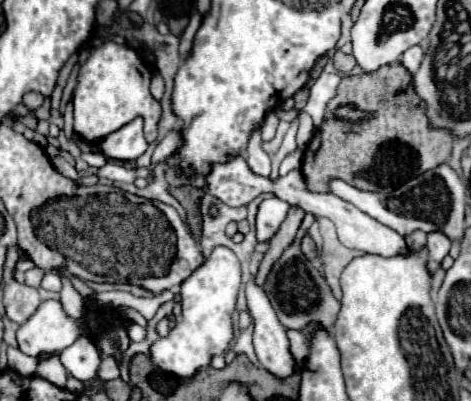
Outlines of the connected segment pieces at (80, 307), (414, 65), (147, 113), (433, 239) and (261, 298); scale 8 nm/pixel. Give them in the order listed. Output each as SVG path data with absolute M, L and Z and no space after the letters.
M62 270L62 282L64 282L64 288L62 288L62 292L60 292L60 304L62 304L64 312L66 312L70 318L80 318L80 316L84 316L84 314L86 314L86 304L84 304L82 296L72 288L66 270Z
M412 46L412 50L406 50L406 52L404 52L400 64L402 64L410 74L416 74L416 70L420 68L422 56L424 56L424 48L422 48L422 46Z
M112 40L104 42L94 48L80 66L74 90L74 132L90 144L98 144L102 138L132 122L136 116L144 118L146 142L154 142L158 136L162 106L150 94L150 70L142 64L136 50Z
M430 232L428 234L428 250L430 250L432 260L442 262L442 258L448 254L450 246L452 246L452 240L444 232Z
M250 280L246 284L246 298L250 316L254 318L254 350L260 364L278 378L290 376L296 362L290 352L286 330L280 326L264 288Z

